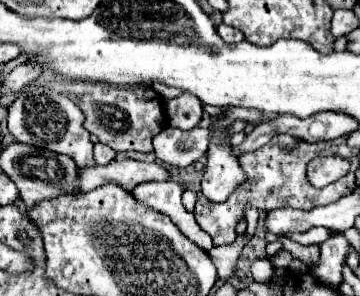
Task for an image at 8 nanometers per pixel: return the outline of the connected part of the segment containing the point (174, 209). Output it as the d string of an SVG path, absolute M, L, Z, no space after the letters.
M162 180L162 182L144 182L136 186L132 194L148 208L170 216L188 240L192 240L194 244L198 244L202 250L208 252L212 248L212 238L204 230L200 230L200 226L194 220L194 214L186 212L186 208L182 206L184 190L186 190L184 184L178 184L174 180Z

